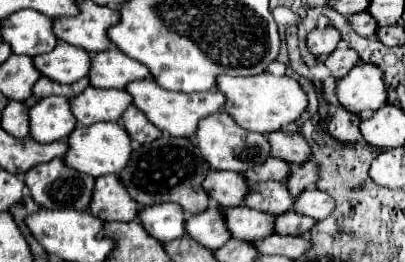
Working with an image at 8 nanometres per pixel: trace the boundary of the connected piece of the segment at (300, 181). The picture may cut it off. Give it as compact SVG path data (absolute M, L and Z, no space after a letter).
M308 160L300 166L292 166L292 172L286 184L292 196L300 196L306 188L316 186L318 178L320 178L320 164L316 164L316 160Z

